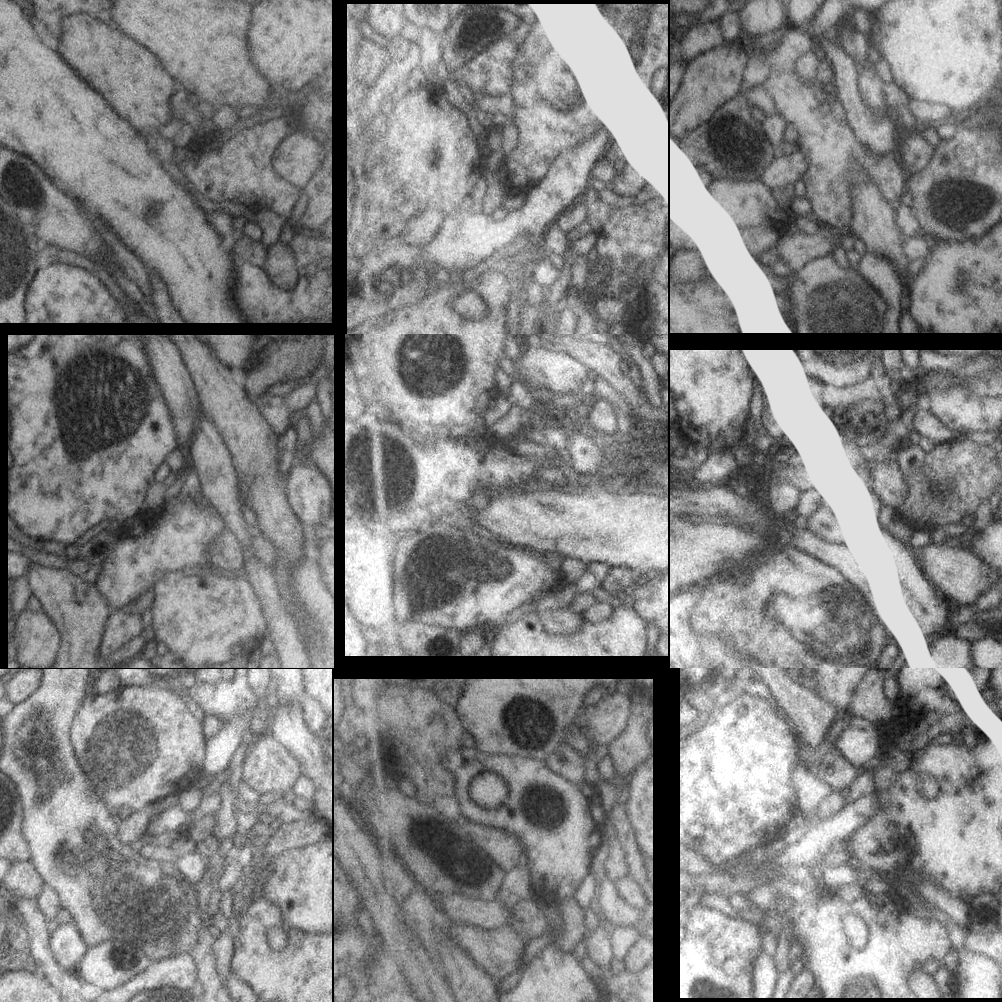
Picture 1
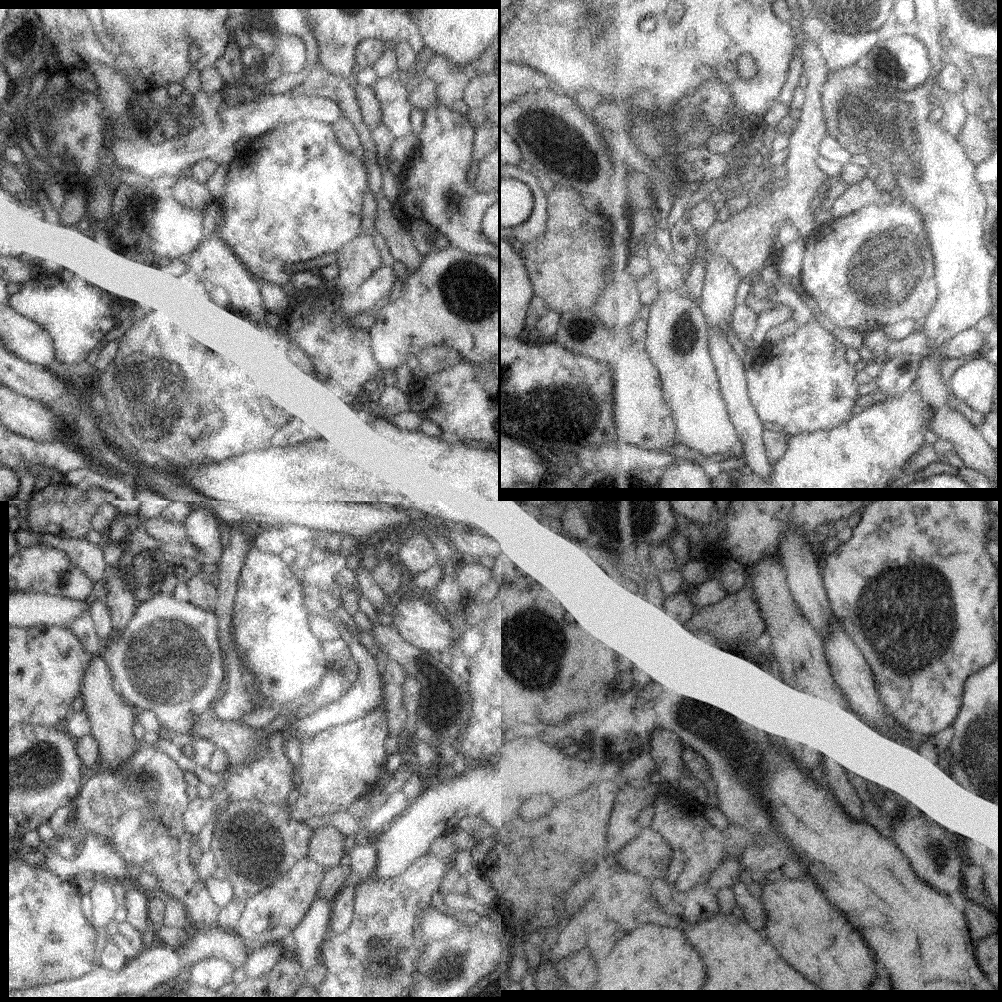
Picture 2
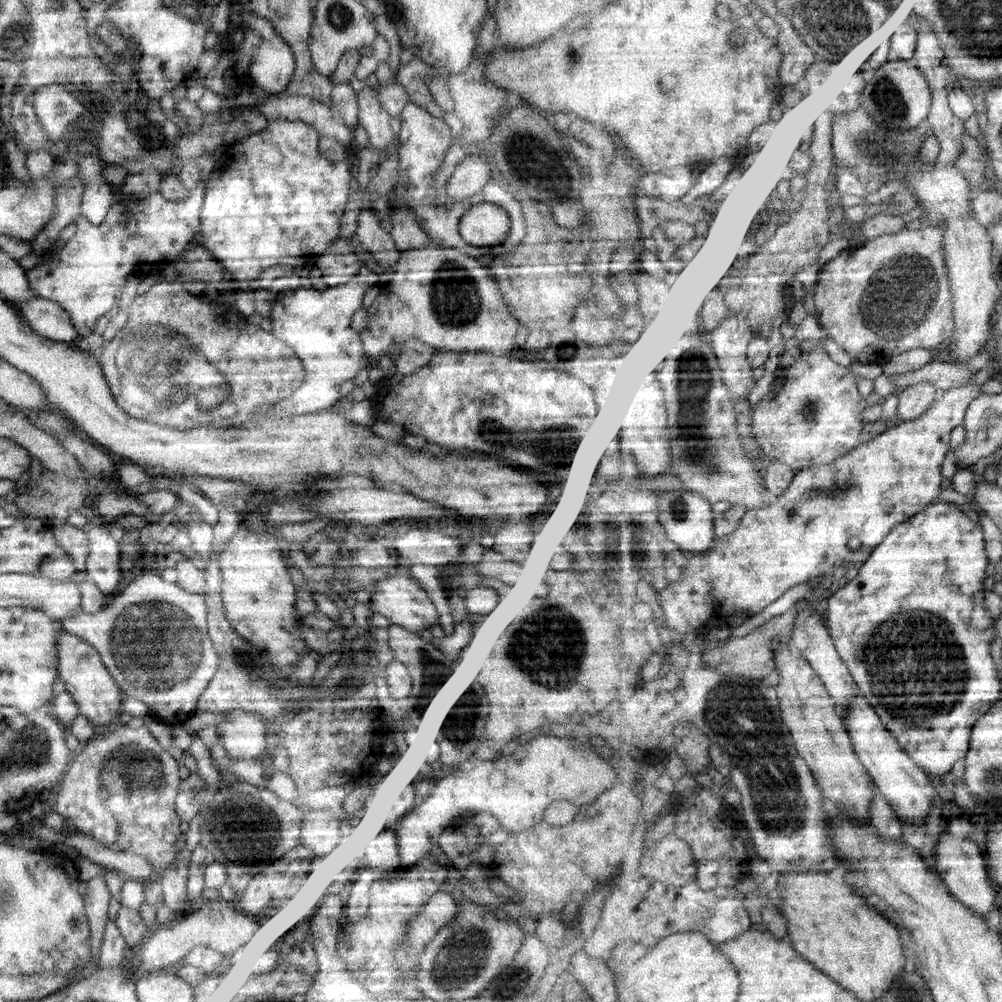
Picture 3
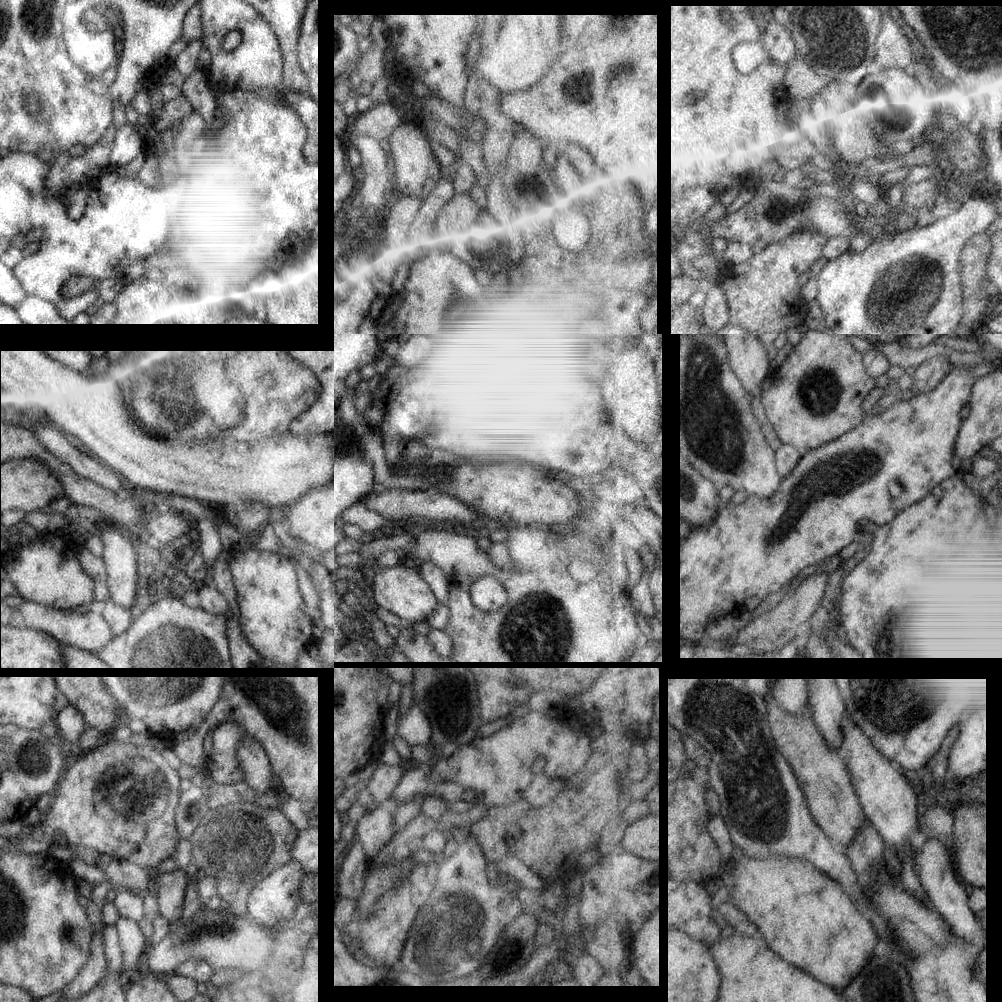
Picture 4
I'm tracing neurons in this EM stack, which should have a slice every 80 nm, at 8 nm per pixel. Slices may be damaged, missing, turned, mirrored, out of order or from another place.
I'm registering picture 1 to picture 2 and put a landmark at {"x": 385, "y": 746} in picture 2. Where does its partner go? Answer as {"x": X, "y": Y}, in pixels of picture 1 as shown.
{"x": 590, "y": 274}

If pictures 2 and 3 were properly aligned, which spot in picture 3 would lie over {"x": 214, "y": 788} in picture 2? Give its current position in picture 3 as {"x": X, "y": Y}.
{"x": 207, "y": 771}

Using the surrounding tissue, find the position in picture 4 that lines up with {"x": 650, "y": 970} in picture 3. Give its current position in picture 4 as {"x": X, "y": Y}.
{"x": 634, "y": 943}

